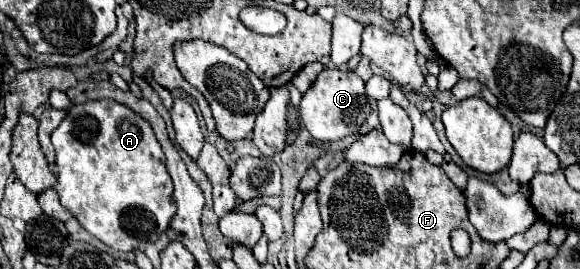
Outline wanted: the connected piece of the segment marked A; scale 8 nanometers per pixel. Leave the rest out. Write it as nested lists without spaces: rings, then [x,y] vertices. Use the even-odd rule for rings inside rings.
[[[99,99],[83,105],[73,105],[63,123],[51,133],[57,153],[57,183],[55,191],[61,203],[91,235],[117,251],[135,251],[145,243],[155,241],[167,231],[175,205],[171,201],[173,183],[165,169],[165,155],[151,131],[151,125],[133,113],[129,107],[113,101]]]

